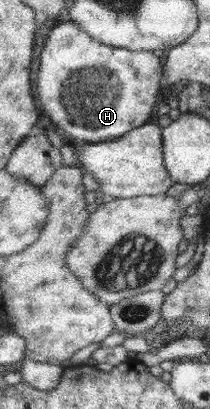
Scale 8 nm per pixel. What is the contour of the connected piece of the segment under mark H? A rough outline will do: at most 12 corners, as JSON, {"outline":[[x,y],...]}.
{"outline":[[51,27],[38,94],[73,145],[156,106],[163,58]]}

